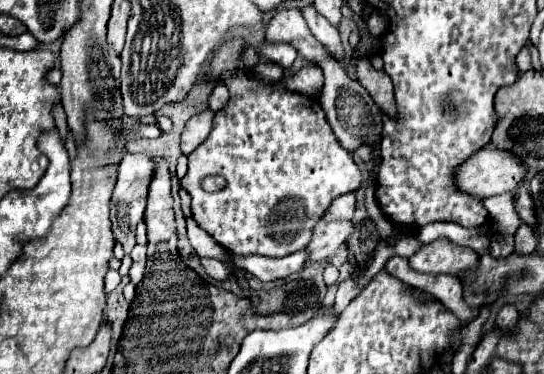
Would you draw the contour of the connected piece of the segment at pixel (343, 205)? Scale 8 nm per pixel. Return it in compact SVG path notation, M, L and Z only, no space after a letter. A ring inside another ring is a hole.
M338 197L336 198L325 214L323 219L333 221L336 219L348 219L355 212L356 197Z

